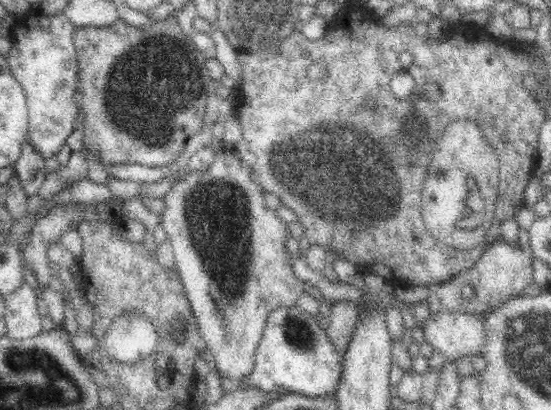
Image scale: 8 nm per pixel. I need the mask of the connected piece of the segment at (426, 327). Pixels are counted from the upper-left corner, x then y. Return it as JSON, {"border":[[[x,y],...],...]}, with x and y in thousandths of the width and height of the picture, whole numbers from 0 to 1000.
{"border":[[[802,754],[782,761],[757,795],[766,805],[768,834],[784,844],[788,859],[802,863],[813,878],[828,878],[838,866],[871,866],[869,854],[877,837],[877,800],[873,768],[848,763],[835,756]]]}

